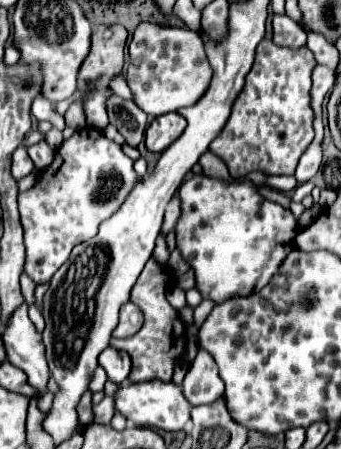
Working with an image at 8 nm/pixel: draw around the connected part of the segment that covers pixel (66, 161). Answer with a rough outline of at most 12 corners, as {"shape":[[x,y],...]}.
{"shape":[[96,128],[18,196],[26,274],[46,284],[124,204],[134,160]]}

